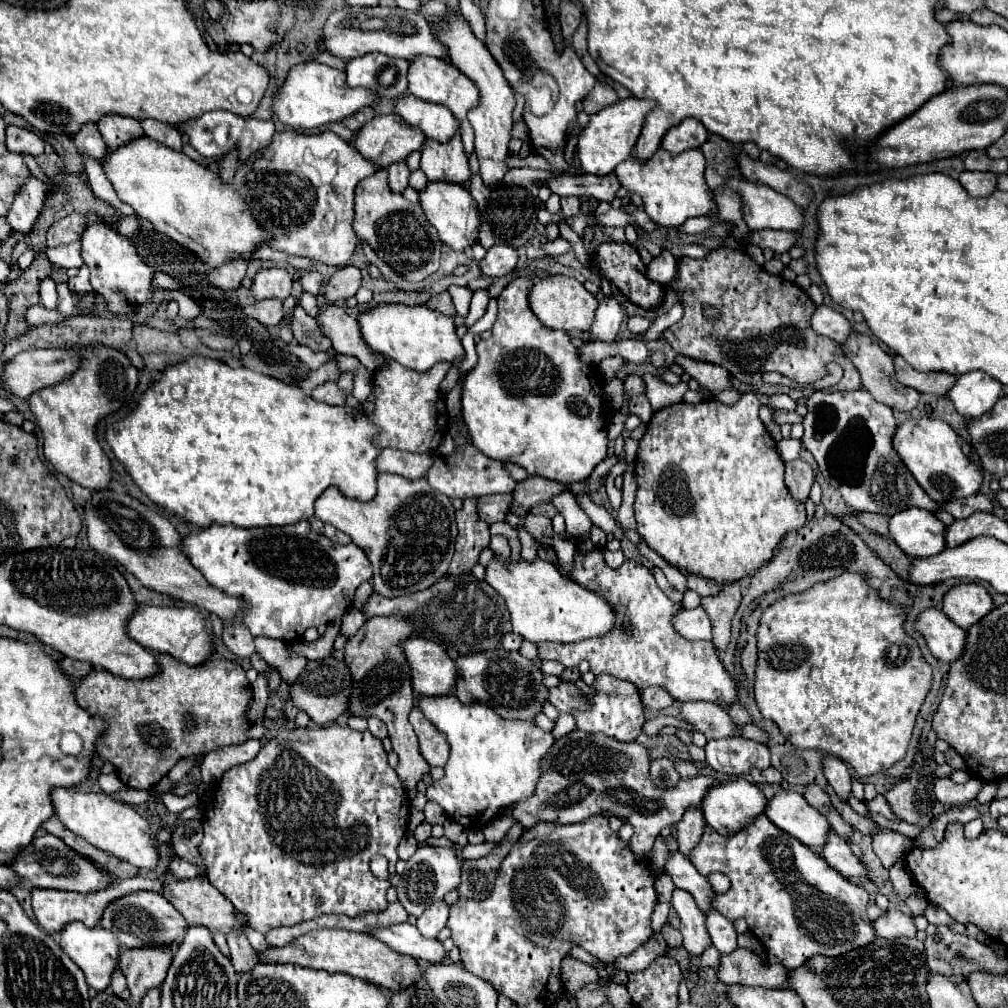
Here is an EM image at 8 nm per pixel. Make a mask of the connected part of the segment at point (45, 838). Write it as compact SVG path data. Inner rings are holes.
M40 834L32 840L26 850L18 856L18 862L14 862L14 870L18 876L28 880L36 888L54 888L54 890L72 890L80 894L90 894L90 892L100 892L108 890L112 882L112 874L98 864L94 864L90 858L84 858L82 854L74 852L68 848L60 838L50 836L50 834Z

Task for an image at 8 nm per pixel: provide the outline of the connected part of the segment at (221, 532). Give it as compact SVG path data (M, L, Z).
M308 520L290 526L266 526L266 528L238 528L212 524L204 530L196 530L180 540L180 550L190 558L192 566L202 572L206 582L220 592L240 598L246 608L236 618L252 636L268 636L284 642L302 640L302 634L310 626L328 624L348 612L356 588L372 578L372 566L366 554L356 544L334 544L324 534L312 530Z

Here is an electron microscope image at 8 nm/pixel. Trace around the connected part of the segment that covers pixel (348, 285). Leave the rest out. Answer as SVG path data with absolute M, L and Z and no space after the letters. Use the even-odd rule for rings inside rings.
M344 266L340 268L324 286L324 296L330 302L336 302L340 298L350 298L356 294L361 286L362 270L356 266Z

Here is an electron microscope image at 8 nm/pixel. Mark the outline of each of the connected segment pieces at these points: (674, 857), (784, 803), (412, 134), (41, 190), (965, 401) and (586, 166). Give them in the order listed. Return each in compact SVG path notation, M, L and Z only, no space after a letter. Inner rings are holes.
M668 852L664 860L664 872L678 888L686 888L704 912L710 910L710 900L714 898L714 892L708 880L696 872L692 862L682 852Z
M786 788L778 790L772 798L768 798L764 814L780 830L810 846L810 850L820 852L830 824L826 824L826 818L822 818L822 814L808 806L802 794Z
M388 114L388 116L374 116L370 122L366 122L354 136L354 148L362 156L366 156L370 162L374 162L376 166L388 168L390 164L404 160L410 152L418 150L424 140L426 140L426 136L422 134L422 130L408 126L396 114Z
M34 176L26 178L24 184L16 190L14 204L12 204L10 212L6 214L6 222L16 234L30 232L34 220L38 218L38 214L44 206L46 190L48 190L48 184L40 182Z
M960 374L948 390L948 398L962 416L978 418L994 406L1000 398L1000 390L1002 384L994 382L990 374Z
M626 98L626 100L618 100L616 104L610 104L602 108L600 112L592 114L590 122L578 136L578 158L582 162L584 174L602 176L602 174L614 172L614 168L630 156L638 140L642 122L644 122L644 114L650 112L652 108L654 108L654 102L650 100Z

